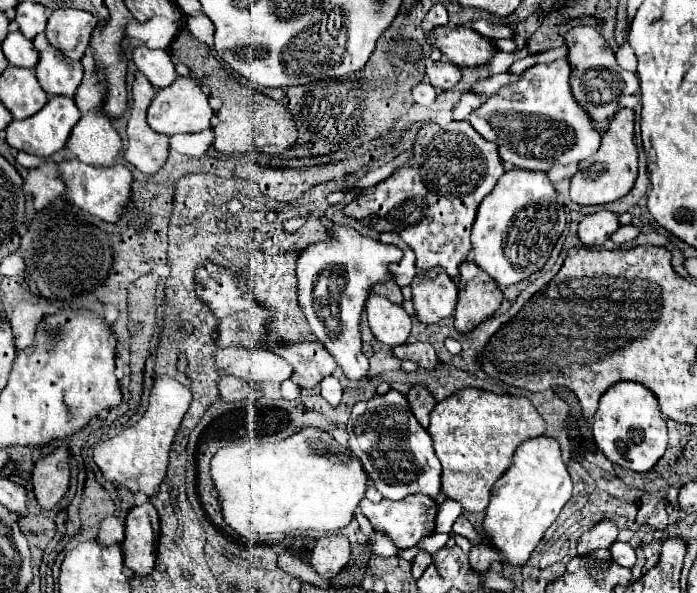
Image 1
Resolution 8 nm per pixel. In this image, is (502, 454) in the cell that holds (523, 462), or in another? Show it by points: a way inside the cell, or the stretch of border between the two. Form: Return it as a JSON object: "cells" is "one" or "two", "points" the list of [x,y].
{"cells":"two","points":[[484,514],[488,507],[490,492],[494,484],[512,465],[514,454],[520,447],[520,444],[523,444],[526,440],[546,434]]}

